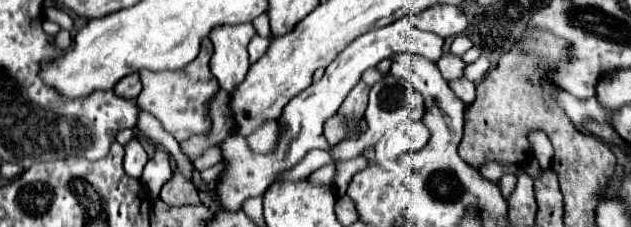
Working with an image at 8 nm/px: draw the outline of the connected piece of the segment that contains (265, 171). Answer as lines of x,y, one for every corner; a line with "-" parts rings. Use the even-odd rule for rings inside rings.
405,16
395,23
387,25
387,27
373,29
373,31
357,37
327,67
321,81
315,81
311,87
301,91
297,97
293,97
285,105
285,109
283,109
283,113
279,117
281,135
279,135
279,147
275,149
275,153
255,155
253,151
249,151
245,137
241,137
237,133
229,135
221,143
223,145
223,157
227,161
227,169
219,175
219,199
221,199
223,207
227,211
241,209
245,199
265,193
265,189
273,183
277,173
297,165
309,151
313,151
313,149
331,149
331,145
323,137
323,123
331,115
337,113
337,109
345,101
347,93
355,87
355,83
359,81
359,77
361,77
361,73
365,69
375,67
379,61
389,59
389,57
393,57
397,53
403,53
403,51
423,55
429,61
439,61
439,57
443,55
443,45
445,45
445,41
441,37
435,37
433,33
425,33
425,31
420,31
414,27
409,16

